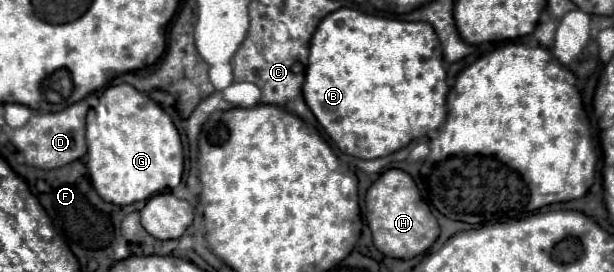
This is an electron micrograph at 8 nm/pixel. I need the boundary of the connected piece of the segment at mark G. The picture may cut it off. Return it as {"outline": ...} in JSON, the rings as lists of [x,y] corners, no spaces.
{"outline":[[[127,83],[107,87],[99,105],[87,113],[87,147],[91,183],[109,203],[131,205],[181,183],[183,145],[171,117]]]}

